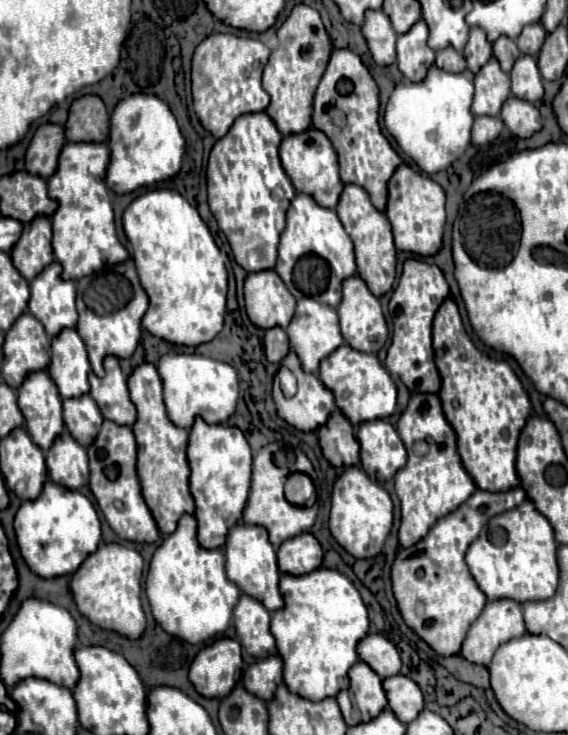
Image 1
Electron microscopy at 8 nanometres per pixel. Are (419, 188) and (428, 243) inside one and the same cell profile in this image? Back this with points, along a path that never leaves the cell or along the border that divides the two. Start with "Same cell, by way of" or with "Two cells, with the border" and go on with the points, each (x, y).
Same cell, by way of (427, 213), (436, 229)

